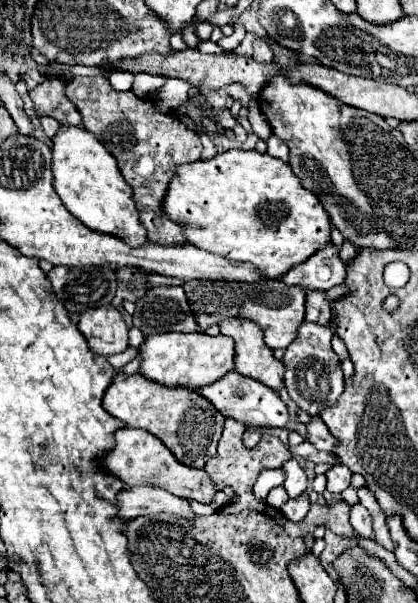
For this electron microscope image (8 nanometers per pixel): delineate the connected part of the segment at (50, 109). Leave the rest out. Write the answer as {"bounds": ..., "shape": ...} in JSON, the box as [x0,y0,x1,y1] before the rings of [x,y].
{"bounds":[30,78,80,126],"shape":[[[46,78],[42,84],[30,90],[30,98],[34,102],[34,110],[40,116],[52,116],[58,124],[80,126],[80,114],[72,106],[72,102],[64,94],[66,86],[58,78]]]}

